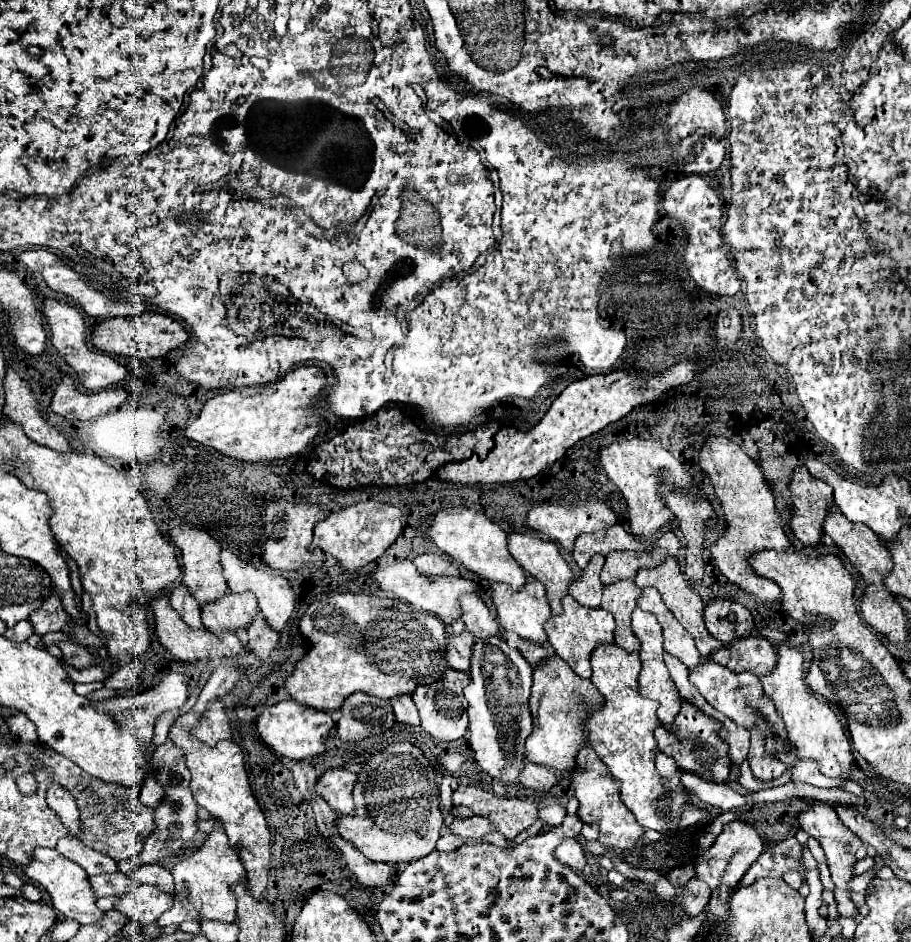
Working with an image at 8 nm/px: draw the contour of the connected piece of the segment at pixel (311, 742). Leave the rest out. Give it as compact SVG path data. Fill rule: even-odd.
M280 701L278 705L270 705L264 707L262 715L258 717L258 733L264 739L264 743L278 755L294 759L294 761L302 761L302 759L312 759L316 755L322 755L326 751L324 745L324 737L328 737L334 729L334 719L324 713L324 711L316 711L310 707L304 707L296 701Z

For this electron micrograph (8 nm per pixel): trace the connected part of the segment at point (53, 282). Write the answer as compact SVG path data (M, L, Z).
M32 249L32 251L24 251L22 253L22 261L24 265L34 271L40 273L42 279L46 281L46 285L56 291L58 295L66 295L70 297L82 311L86 311L86 315L90 317L98 317L98 319L108 319L108 317L116 317L116 315L138 315L144 311L142 305L128 305L128 303L114 303L110 301L104 293L100 293L98 289L94 289L94 285L90 281L86 281L82 275L78 275L76 271L72 271L68 265L64 265L54 253L46 251L46 249Z

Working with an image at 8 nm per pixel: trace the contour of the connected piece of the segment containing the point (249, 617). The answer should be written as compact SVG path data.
M226 591L220 601L202 607L202 623L220 637L224 631L246 631L258 613L258 601L252 593Z

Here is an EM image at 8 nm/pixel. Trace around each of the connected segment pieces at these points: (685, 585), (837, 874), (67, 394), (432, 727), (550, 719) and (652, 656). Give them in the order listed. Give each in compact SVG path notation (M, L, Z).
M668 557L662 565L658 565L658 567L654 567L654 569L642 569L642 571L638 571L636 585L638 585L638 587L656 587L656 589L660 591L662 601L666 603L666 607L668 607L668 609L674 613L674 617L684 625L684 629L694 635L696 647L698 647L700 655L704 657L704 661L710 661L710 655L712 655L714 651L726 647L722 641L714 639L714 637L708 633L708 629L706 629L706 625L704 625L704 603L702 603L702 599L698 597L698 593L692 589L692 585L684 579L684 573L682 573L680 565L678 565L672 557Z
M812 803L812 807L804 813L800 813L798 817L800 821L800 827L810 835L814 837L820 847L824 849L824 855L826 855L826 865L830 869L830 875L832 875L832 881L834 881L834 899L836 899L836 905L838 905L838 913L844 915L844 917L856 917L858 915L858 909L856 905L852 903L850 899L850 879L854 877L854 865L856 865L856 849L862 845L862 841L858 839L858 835L854 835L840 819L838 819L838 813L826 805L826 803Z
M66 375L62 377L60 385L56 387L54 397L50 399L50 411L62 415L66 419L94 419L104 415L126 401L128 393L124 389L108 389L96 393L82 393L74 387L72 379Z
M448 669L446 675L434 685L418 685L412 693L412 699L418 707L422 729L440 741L460 741L468 731L468 715L466 715L466 699L464 687L470 683L470 675L462 671Z
M560 657L546 659L538 669L534 669L534 685L530 695L534 731L526 739L526 759L560 775L574 775L578 771L578 751L588 747L582 723L586 723L588 713L598 707L602 707L602 695L594 691L594 685L588 679L578 677Z
M640 607L634 609L632 613L632 627L634 627L634 633L636 637L640 639L642 643L642 649L640 649L640 659L642 659L642 671L640 671L640 677L638 677L638 683L640 683L640 695L648 697L648 699L656 699L660 701L660 707L658 707L658 719L662 721L664 727L668 727L670 731L674 729L674 719L676 715L680 713L680 707L684 703L684 699L680 697L666 665L664 665L664 659L662 655L666 653L664 651L664 643L662 643L662 627L658 625L658 619L652 615L652 613L646 613L642 611Z

